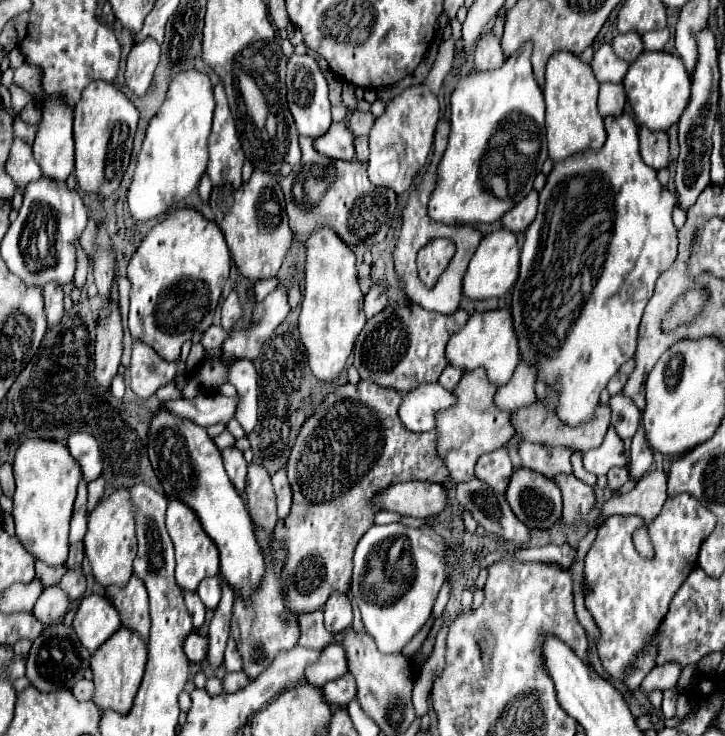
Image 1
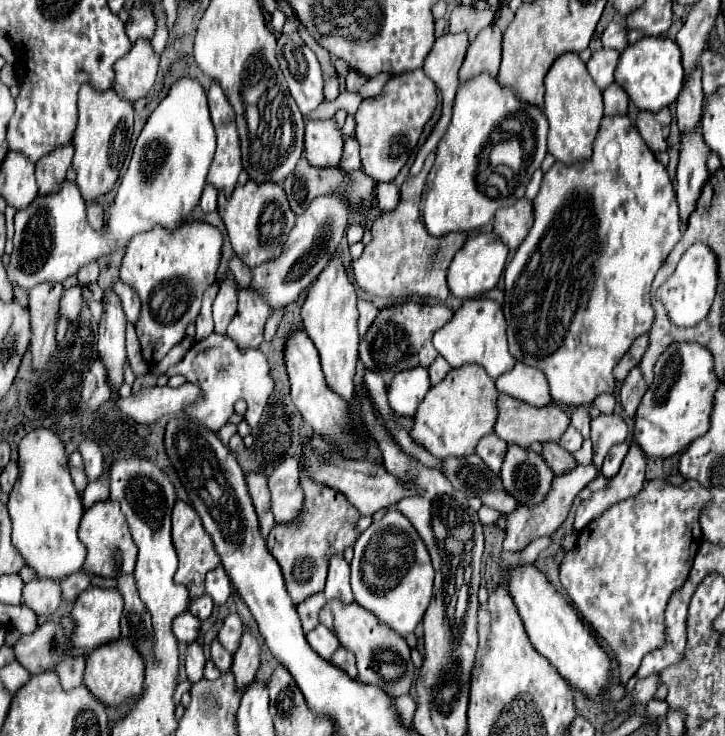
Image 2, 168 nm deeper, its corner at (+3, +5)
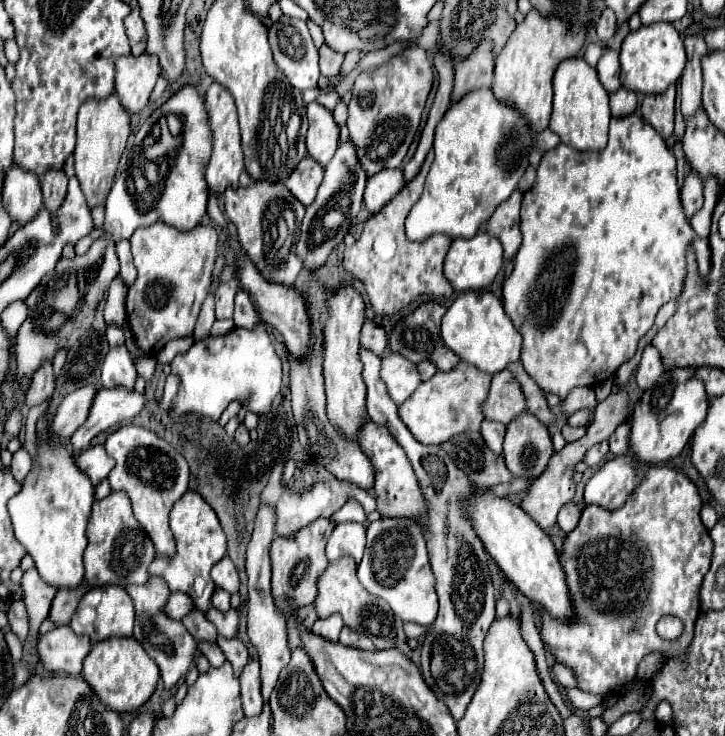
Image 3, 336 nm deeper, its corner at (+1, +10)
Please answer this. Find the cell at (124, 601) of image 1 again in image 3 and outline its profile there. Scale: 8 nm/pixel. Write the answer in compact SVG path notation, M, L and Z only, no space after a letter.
M155 575L149 585L131 585L131 587L127 587L127 591L133 597L135 611L137 611L133 637L141 643L141 647L147 651L147 655L159 665L165 689L171 689L171 687L177 685L177 681L191 667L199 641L187 631L187 627L181 621L169 619L165 615L163 605L165 605L165 597L169 597L171 589L169 589L169 585L167 585L167 581L163 577Z

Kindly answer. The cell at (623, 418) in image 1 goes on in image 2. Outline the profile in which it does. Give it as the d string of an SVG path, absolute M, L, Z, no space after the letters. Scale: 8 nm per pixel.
M633 368L627 378L623 380L621 384L621 390L619 390L619 400L621 400L621 406L625 410L625 414L629 418L635 416L637 412L637 406L643 398L643 394L647 392L647 384L643 382L643 376L639 374L639 368Z

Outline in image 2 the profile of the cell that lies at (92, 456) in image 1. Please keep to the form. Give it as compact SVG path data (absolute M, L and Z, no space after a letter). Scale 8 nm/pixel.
M83 440L79 444L79 454L83 456L83 464L85 464L85 474L89 480L97 480L101 476L101 472L105 470L103 464L103 454L99 450L99 446L93 440Z

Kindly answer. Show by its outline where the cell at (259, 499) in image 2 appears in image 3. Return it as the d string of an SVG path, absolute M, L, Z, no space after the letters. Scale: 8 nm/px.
M267 505L259 507L253 537L247 547L247 577L249 577L249 617L247 617L247 631L249 639L259 651L261 661L261 683L263 683L263 697L265 703L269 703L269 695L273 691L273 685L277 683L279 671L289 665L291 649L285 633L285 615L277 609L273 595L271 595L271 559L269 559L269 547L275 537L275 521L273 521L273 509Z

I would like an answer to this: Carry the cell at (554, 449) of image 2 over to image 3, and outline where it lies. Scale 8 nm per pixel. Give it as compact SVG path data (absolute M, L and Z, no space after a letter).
M521 361L509 363L509 369L511 369L511 373L517 377L517 381L521 383L521 389L523 389L525 399L527 399L527 409L529 409L531 413L535 413L547 427L549 427L551 423L555 423L555 417L553 417L553 413L551 413L551 409L549 409L549 405L547 405L545 393L543 393L541 387L527 375L527 371L525 371L523 365L521 365Z

